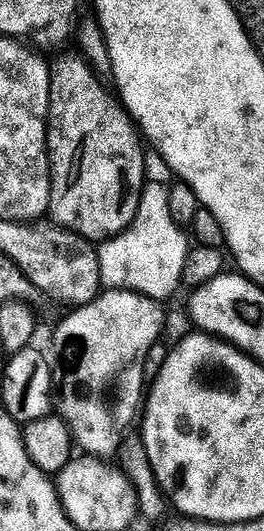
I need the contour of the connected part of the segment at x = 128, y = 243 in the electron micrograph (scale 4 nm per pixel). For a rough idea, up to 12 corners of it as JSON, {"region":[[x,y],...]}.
{"region":[[148,181],[131,227],[98,247],[107,290],[164,300],[189,238]]}

